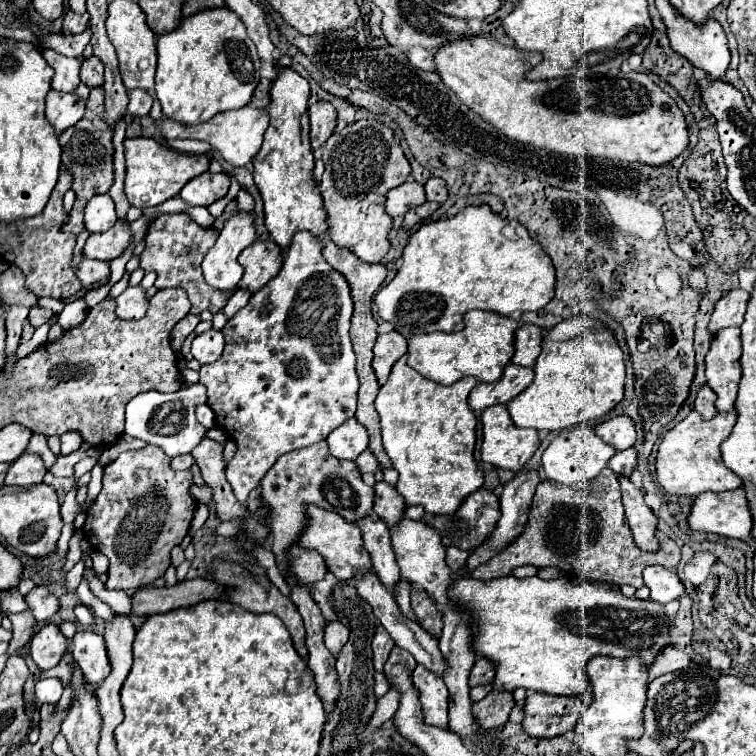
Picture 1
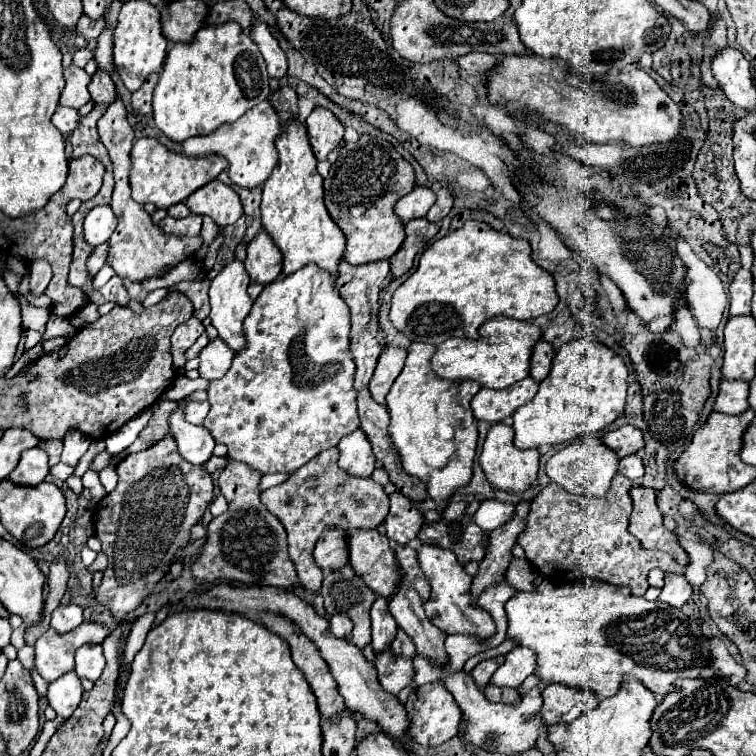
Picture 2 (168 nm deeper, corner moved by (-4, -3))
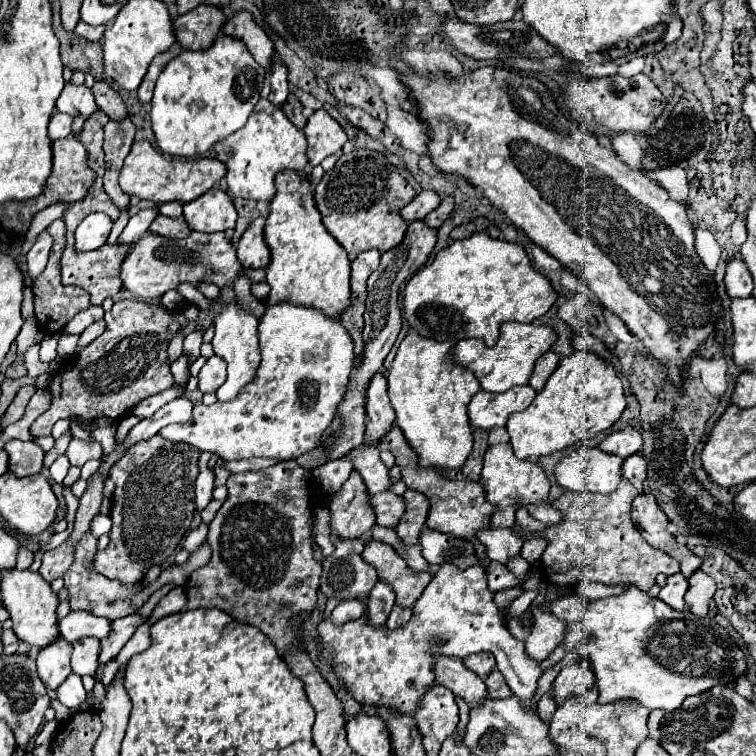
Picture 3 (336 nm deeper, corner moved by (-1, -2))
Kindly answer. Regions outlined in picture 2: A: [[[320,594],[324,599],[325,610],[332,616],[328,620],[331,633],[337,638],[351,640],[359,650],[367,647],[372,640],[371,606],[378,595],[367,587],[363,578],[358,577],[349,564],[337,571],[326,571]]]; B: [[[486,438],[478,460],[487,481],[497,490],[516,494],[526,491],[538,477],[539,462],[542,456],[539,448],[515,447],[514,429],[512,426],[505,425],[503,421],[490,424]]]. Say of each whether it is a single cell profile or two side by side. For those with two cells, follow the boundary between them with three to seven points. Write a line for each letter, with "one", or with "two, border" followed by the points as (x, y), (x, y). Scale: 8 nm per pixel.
A: two, border (332, 616), (341, 613), (353, 623), (350, 639)
B: one

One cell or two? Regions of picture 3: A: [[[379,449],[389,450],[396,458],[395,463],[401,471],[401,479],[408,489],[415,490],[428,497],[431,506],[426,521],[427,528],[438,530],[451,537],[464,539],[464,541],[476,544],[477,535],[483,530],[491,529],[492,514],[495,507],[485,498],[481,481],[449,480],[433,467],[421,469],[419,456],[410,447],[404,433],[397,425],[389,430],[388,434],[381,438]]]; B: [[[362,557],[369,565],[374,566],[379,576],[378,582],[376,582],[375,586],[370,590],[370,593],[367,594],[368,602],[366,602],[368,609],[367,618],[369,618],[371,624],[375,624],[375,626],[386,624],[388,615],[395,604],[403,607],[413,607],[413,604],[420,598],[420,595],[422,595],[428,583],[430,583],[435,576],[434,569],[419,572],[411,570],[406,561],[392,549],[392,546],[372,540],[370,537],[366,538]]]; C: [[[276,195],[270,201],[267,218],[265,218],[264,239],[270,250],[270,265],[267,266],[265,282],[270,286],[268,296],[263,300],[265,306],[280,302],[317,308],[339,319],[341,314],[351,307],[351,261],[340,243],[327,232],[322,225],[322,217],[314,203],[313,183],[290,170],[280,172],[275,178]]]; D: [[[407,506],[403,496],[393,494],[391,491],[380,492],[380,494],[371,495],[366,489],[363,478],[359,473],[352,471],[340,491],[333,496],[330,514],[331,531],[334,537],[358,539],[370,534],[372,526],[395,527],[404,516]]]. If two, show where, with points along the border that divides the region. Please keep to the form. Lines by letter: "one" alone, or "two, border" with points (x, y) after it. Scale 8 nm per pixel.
A: one
B: two, border (379, 579), (387, 583), (394, 590), (395, 603)
C: one
D: two, border (371, 495), (368, 500), (377, 523)

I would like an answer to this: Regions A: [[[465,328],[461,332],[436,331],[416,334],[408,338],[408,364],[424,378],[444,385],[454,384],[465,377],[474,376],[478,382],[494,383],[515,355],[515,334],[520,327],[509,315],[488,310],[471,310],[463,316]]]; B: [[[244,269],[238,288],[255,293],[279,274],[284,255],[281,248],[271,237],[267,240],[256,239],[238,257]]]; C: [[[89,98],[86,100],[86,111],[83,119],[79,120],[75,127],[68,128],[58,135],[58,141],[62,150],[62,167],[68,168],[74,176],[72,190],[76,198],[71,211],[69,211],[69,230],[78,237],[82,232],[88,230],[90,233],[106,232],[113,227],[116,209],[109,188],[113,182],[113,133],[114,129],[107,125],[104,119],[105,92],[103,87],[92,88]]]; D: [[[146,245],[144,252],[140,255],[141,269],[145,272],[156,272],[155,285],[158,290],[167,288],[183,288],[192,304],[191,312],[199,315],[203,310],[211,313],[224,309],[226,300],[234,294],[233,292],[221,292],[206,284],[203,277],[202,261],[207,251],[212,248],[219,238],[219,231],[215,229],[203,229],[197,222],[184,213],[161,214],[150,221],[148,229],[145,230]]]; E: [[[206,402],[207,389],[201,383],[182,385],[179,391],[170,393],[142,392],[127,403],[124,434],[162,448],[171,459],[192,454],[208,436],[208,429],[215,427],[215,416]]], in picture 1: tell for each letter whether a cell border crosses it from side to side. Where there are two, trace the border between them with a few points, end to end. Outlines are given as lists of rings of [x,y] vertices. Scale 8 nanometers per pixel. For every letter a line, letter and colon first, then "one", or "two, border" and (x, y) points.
A: one
B: one
C: two, border (106, 193), (95, 195), (84, 206), (83, 223), (86, 229)
D: one
E: two, border (205, 403), (200, 403), (195, 408), (194, 415), (201, 424), (208, 428)

